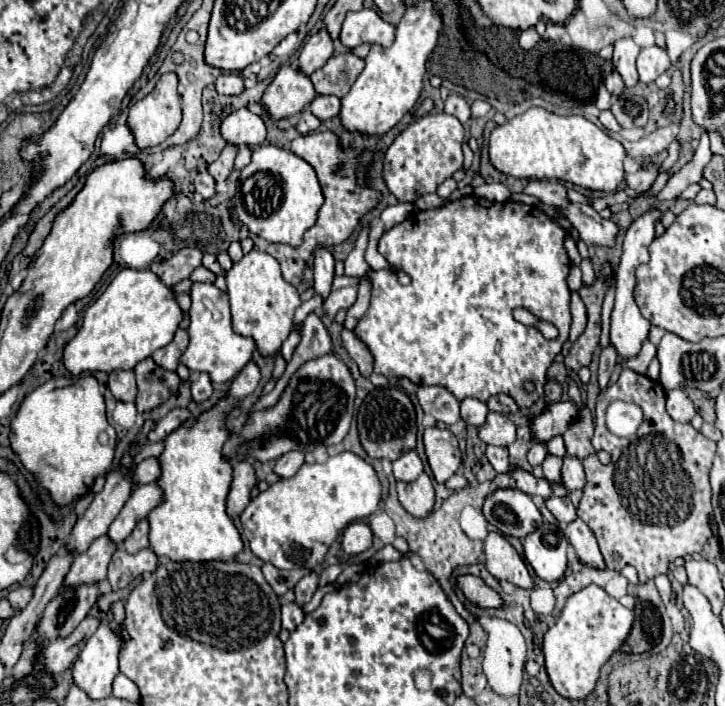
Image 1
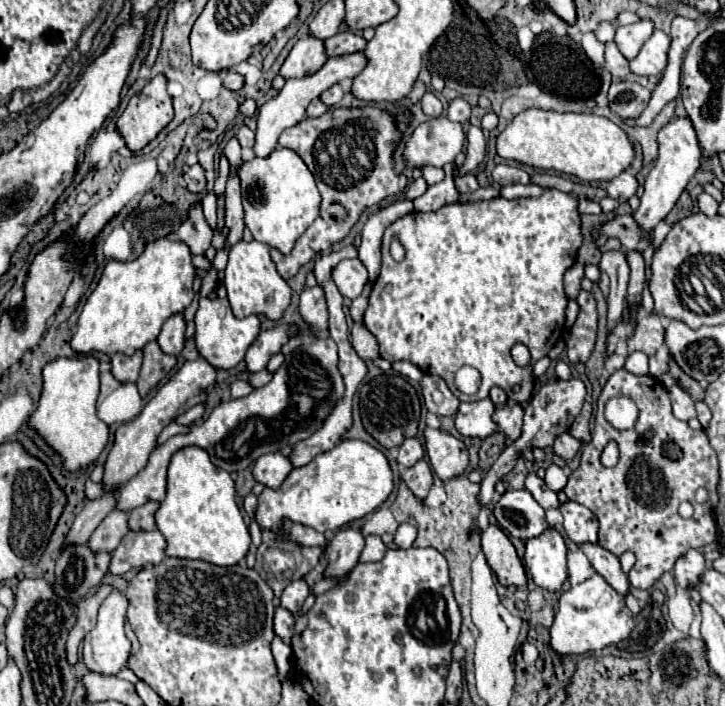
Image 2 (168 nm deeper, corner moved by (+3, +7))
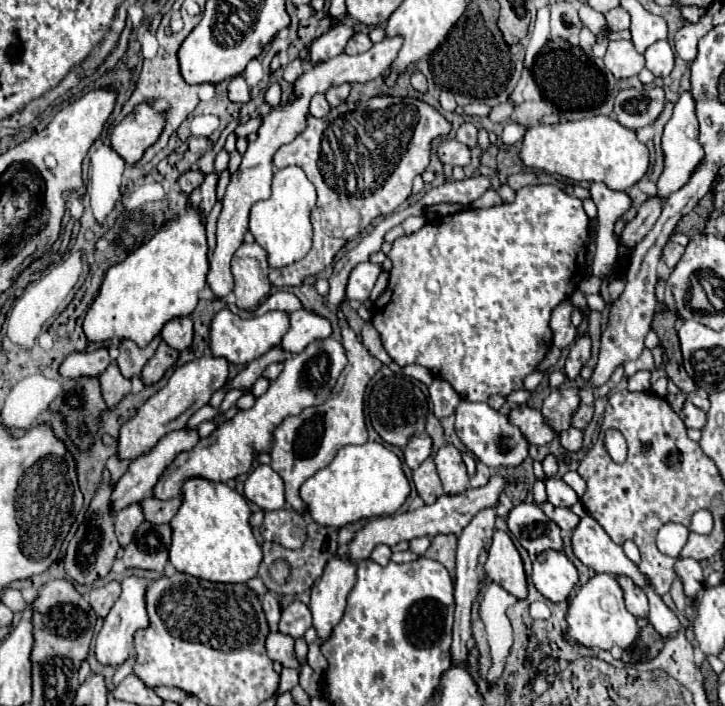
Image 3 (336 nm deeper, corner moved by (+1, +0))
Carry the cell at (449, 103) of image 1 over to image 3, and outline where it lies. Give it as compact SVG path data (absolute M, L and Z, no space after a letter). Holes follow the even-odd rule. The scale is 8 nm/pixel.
M463 123L459 129L457 129L457 135L455 135L461 143L465 143L467 147L475 147L477 145L477 127L473 123Z

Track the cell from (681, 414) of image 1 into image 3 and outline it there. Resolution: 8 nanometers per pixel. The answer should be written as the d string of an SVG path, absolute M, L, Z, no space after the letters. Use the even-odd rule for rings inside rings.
M689 399L683 403L679 417L687 427L693 427L693 429L701 429L705 425L705 413L701 409L697 409Z

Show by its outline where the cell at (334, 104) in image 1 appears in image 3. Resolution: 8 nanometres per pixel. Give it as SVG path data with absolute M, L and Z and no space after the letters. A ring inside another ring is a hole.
M343 83L343 85L339 85L339 87L331 87L331 91L327 91L327 95L325 95L327 103L329 103L331 107L341 105L341 103L347 99L349 89L351 89L351 85L347 85L347 83Z

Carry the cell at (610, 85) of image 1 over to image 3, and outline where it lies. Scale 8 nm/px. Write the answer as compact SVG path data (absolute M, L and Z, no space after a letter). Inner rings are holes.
M611 41L607 45L603 61L607 71L613 73L617 79L635 77L645 67L643 55L631 47L631 41Z

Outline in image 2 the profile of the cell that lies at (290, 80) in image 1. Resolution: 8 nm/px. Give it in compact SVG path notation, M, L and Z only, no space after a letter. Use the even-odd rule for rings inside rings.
M309 34L297 40L297 44L291 48L285 64L281 66L281 76L283 78L307 76L317 72L317 68L321 68L325 62L327 62L327 56L325 56L323 40Z

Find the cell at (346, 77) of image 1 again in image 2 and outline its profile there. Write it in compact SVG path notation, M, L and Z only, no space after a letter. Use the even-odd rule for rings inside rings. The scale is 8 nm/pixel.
M351 30L337 32L329 40L325 40L325 48L327 48L329 56L341 56L341 54L361 52L365 46L367 46L367 40L359 32L351 32Z

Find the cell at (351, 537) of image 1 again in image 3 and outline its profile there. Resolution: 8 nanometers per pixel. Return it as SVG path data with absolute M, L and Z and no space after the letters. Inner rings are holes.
M335 555L325 565L325 571L323 571L321 579L313 585L311 603L309 603L309 609L313 613L313 627L317 629L319 639L327 639L327 635L331 633L331 629L335 627L335 623L339 623L339 619L343 617L347 595L351 593L351 589L355 587L355 583L357 583L357 565L351 559L347 559L345 555Z

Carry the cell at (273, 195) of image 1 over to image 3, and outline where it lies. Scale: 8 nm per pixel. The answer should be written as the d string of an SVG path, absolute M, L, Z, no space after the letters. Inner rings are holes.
M285 167L279 169L273 177L273 193L267 201L259 201L251 207L249 215L249 231L255 241L267 251L271 267L285 267L299 259L303 259L311 249L311 221L309 213L315 207L315 187L307 179L301 167Z

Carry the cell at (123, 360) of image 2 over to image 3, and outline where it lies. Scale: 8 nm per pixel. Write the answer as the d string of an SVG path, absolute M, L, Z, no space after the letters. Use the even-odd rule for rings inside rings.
M155 337L147 347L139 349L135 343L131 341L123 341L119 345L119 357L117 357L117 365L121 369L121 375L127 379L133 379L135 375L141 373L141 369L145 367L145 363L153 357L157 345L159 345L161 337Z

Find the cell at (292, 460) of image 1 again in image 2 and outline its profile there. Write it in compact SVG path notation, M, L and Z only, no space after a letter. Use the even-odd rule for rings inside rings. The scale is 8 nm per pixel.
M269 452L269 454L257 458L257 462L253 466L253 478L259 484L277 490L283 484L283 480L289 476L291 470L293 470L293 466L287 456L279 454L279 452Z

